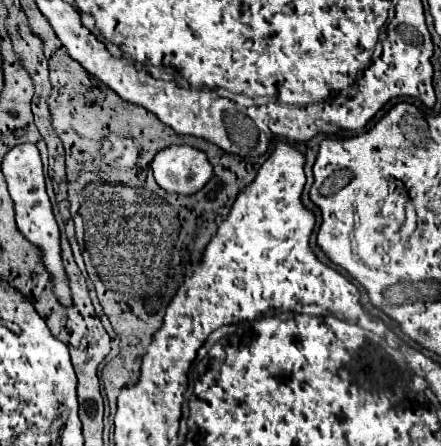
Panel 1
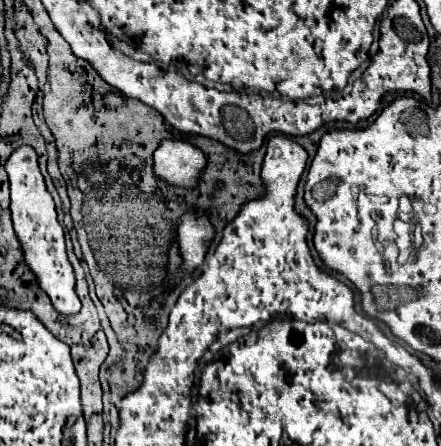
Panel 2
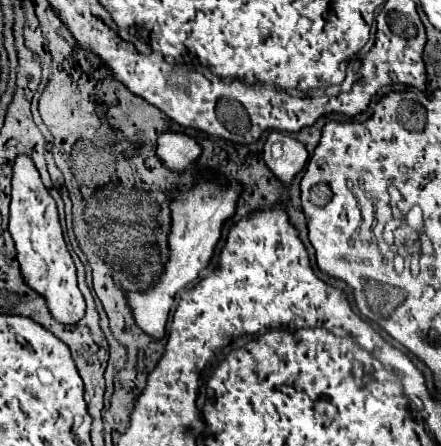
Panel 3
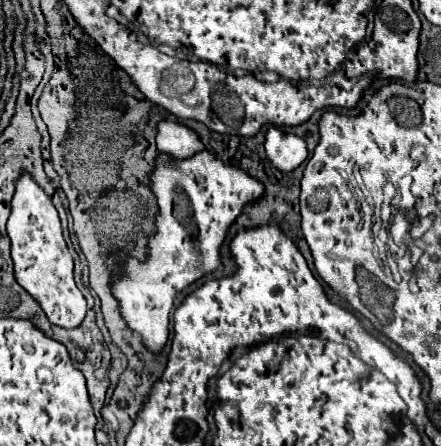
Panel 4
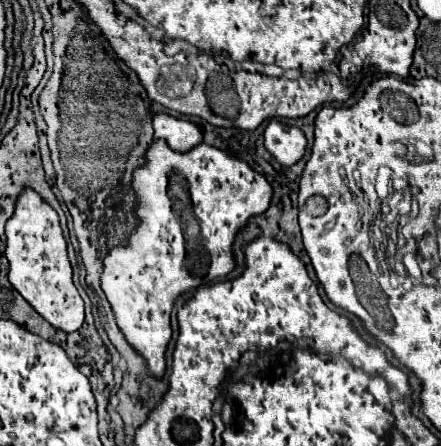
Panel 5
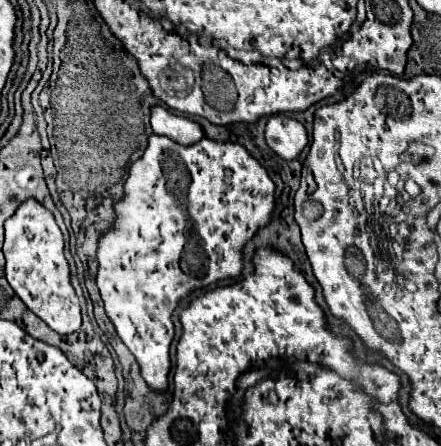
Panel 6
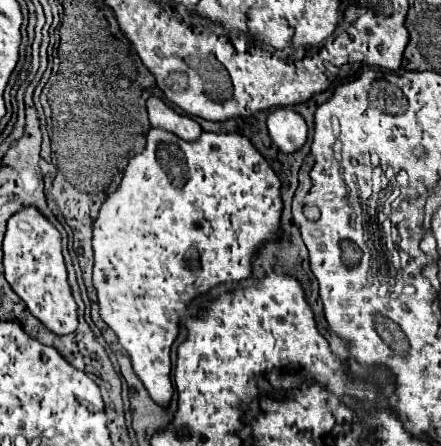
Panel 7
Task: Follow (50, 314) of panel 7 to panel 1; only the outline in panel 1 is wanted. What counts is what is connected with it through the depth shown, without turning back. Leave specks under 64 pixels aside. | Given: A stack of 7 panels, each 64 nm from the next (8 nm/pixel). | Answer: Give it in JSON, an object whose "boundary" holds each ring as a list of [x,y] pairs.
{"boundary":[[[20,144],[14,146],[2,162],[2,172],[6,176],[6,180],[12,180],[12,186],[8,186],[10,196],[14,200],[16,206],[16,226],[22,232],[24,238],[28,238],[28,242],[32,242],[40,254],[42,254],[42,264],[46,264],[48,274],[52,276],[52,288],[54,294],[58,298],[58,302],[66,308],[72,306],[72,294],[70,294],[70,286],[68,286],[68,276],[62,264],[62,250],[60,250],[60,228],[56,224],[54,212],[52,212],[52,202],[46,192],[46,184],[44,172],[42,172],[42,162],[40,162],[40,154],[38,148],[34,144]]]}

